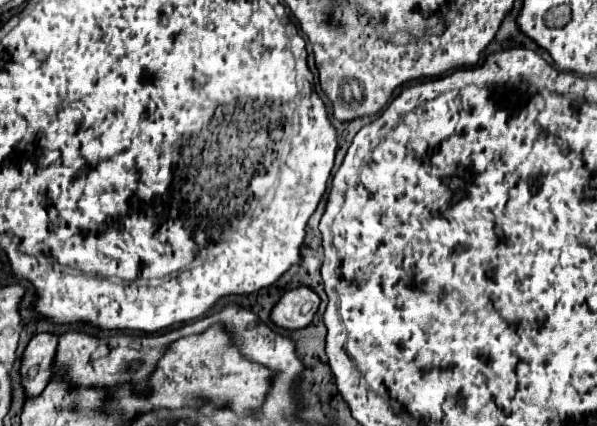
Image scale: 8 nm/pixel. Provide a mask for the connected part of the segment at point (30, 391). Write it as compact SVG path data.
M40 333L34 335L32 341L28 343L28 347L22 353L22 361L20 361L20 385L24 387L26 399L28 397L38 397L50 377L50 367L52 367L52 359L56 355L56 345L58 345L58 335L50 335L50 333Z

